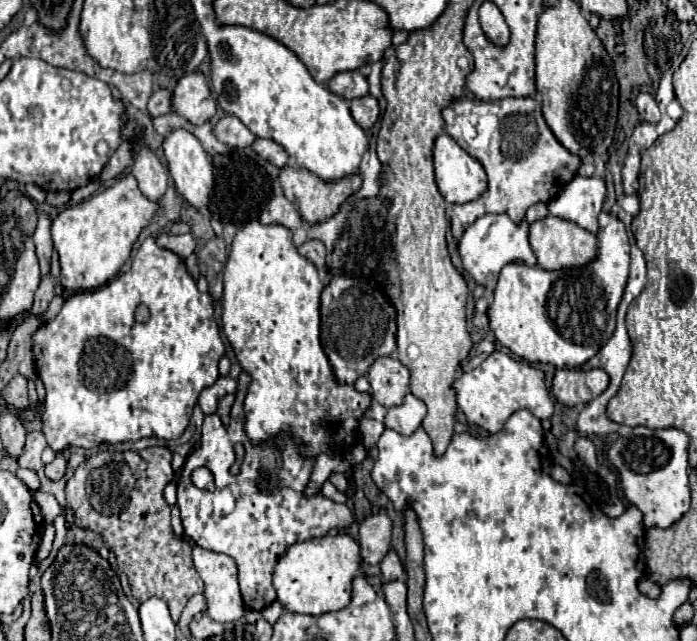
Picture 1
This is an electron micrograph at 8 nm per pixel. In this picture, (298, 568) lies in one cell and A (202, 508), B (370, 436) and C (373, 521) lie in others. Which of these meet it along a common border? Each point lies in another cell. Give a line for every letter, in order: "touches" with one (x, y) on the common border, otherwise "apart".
A: touches (284, 553)
B: apart
C: touches (359, 548)

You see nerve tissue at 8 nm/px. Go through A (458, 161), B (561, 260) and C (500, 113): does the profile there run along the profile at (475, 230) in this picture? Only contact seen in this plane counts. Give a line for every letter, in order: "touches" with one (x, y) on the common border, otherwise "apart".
A: apart
B: touches (529, 244)
C: touches (490, 212)

